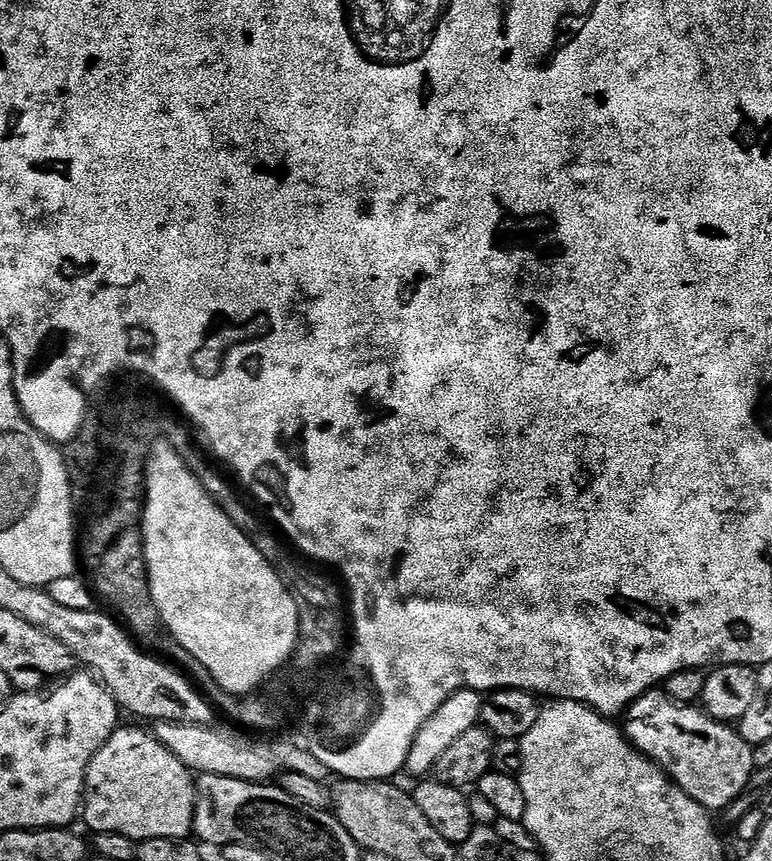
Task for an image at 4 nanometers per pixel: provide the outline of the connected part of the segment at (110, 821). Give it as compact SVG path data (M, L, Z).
M117 727L90 762L84 779L82 820L84 816L93 833L117 832L126 834L126 838L137 842L150 838L182 840L191 837L194 832L192 819L196 809L196 780L193 773L178 758L174 758L174 754L170 754L170 750L166 750L164 743L157 740L151 731L124 727Z

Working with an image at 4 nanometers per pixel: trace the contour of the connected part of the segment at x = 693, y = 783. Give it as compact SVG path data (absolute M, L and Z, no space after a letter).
M662 690L644 692L628 706L626 713L628 721L622 724L622 731L629 742L658 767L664 769L667 776L678 785L690 798L694 798L706 809L728 809L739 796L745 795L746 789L752 784L752 749L739 731L727 723L709 716L700 706L685 706L674 704Z

